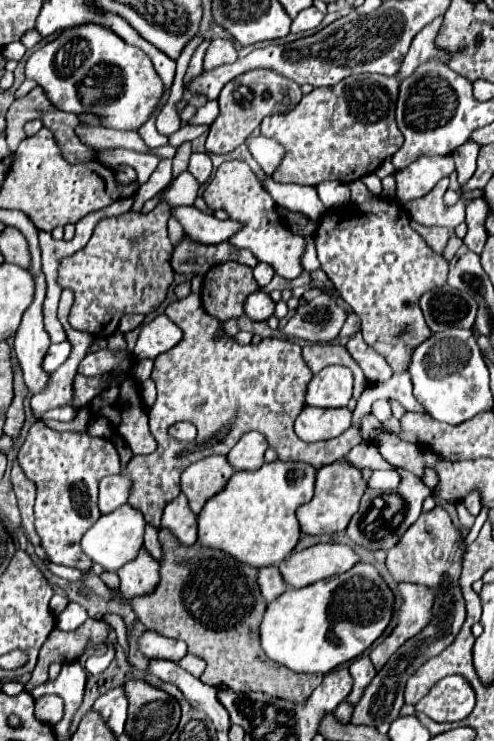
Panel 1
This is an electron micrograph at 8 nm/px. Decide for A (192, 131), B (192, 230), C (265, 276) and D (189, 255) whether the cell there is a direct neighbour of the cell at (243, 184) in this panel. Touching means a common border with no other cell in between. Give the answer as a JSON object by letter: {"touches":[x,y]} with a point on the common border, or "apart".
{"A":"apart","B":{"touches":[239,230]},"C":{"touches":[268,264]},"D":{"touches":[244,248]}}

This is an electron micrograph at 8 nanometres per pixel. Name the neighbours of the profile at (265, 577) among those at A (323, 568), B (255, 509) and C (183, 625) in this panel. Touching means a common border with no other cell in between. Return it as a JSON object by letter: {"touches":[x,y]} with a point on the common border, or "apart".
{"A":{"touches":[283,576]},"B":{"touches":[268,566]},"C":{"touches":[259,587]}}

